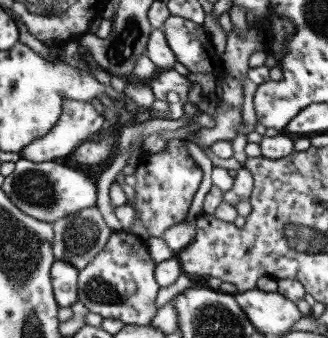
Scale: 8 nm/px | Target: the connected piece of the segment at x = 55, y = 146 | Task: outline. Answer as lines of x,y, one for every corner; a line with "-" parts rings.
65,100
61,102
61,114
55,124
45,133
45,136
33,139
31,143
21,149
21,159
33,163
54,161
55,158
67,157
73,149
77,148
82,141
89,140
95,136
100,127
100,117
89,102
78,100

